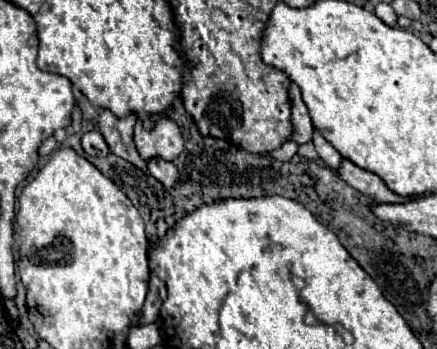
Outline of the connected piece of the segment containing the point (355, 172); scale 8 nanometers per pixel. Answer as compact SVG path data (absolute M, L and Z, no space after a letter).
M343 160L341 168L339 168L339 174L357 192L361 192L361 194L365 194L365 196L369 196L369 198L373 198L377 202L389 202L389 204L393 204L393 202L409 202L409 200L413 200L413 198L403 198L403 196L391 192L377 174L367 172L367 170L355 166L349 160Z

